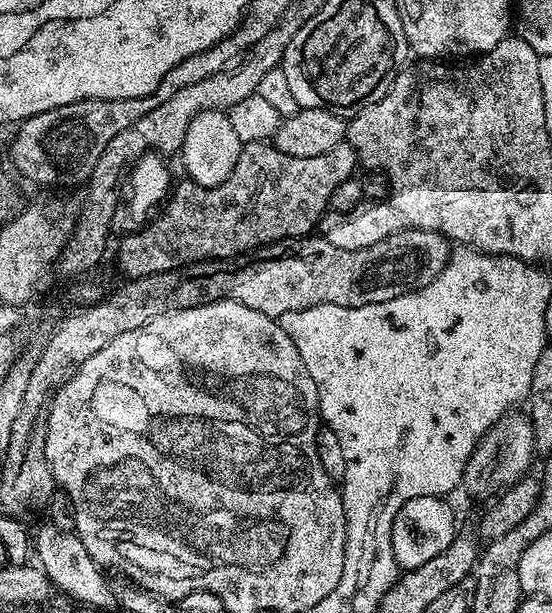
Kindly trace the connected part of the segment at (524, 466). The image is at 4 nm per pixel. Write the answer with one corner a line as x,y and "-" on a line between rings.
510,410
487,430
484,438
475,446
465,467
463,488
473,496
489,496
500,493
510,484
520,480
530,471
529,463
535,457
533,446
533,421
524,411

